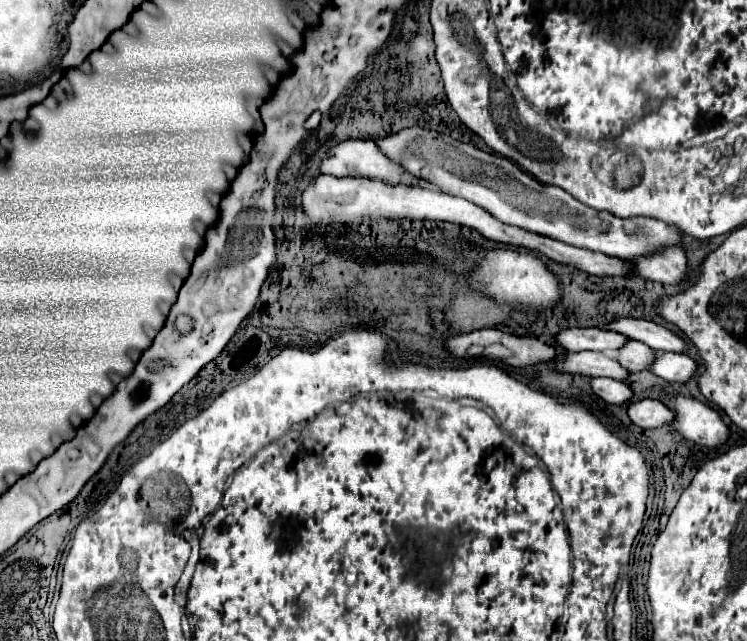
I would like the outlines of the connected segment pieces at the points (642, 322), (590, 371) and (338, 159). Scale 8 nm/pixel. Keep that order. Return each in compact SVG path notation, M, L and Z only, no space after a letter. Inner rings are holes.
M616 319L610 325L604 325L604 329L612 329L616 333L622 333L630 339L642 341L654 351L670 351L670 353L686 353L688 345L682 337L678 337L674 331L646 319Z
M596 351L568 353L556 365L560 371L588 375L588 377L610 377L616 381L626 381L630 377L630 371L618 365L618 361L612 355L604 355Z
M346 139L346 141L340 141L336 143L334 147L330 147L330 151L324 155L322 163L320 163L320 171L322 173L330 173L334 177L346 177L346 175L352 175L352 177L368 177L368 179L382 179L390 185L398 185L398 183L404 183L404 185L422 185L422 187L432 187L428 185L426 181L422 179L416 179L412 177L408 171L404 171L400 165L392 163L378 147L374 141L370 139Z

